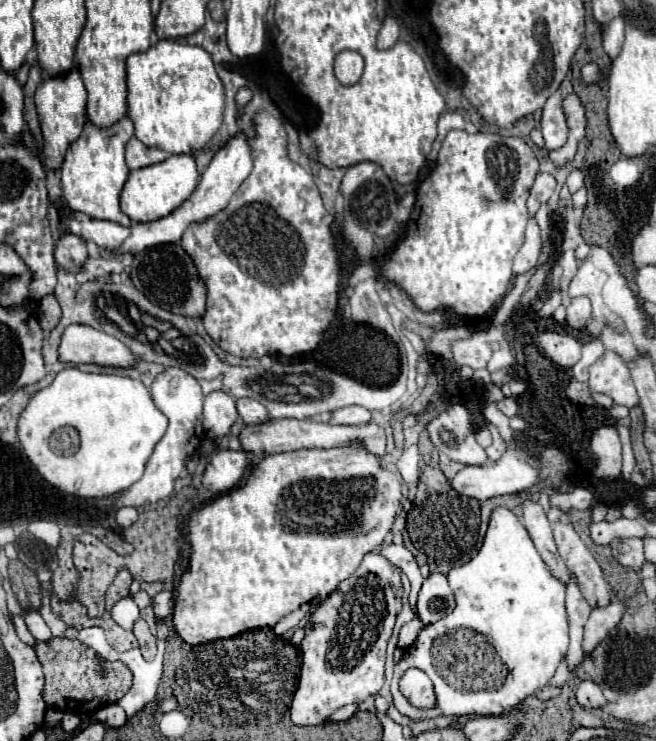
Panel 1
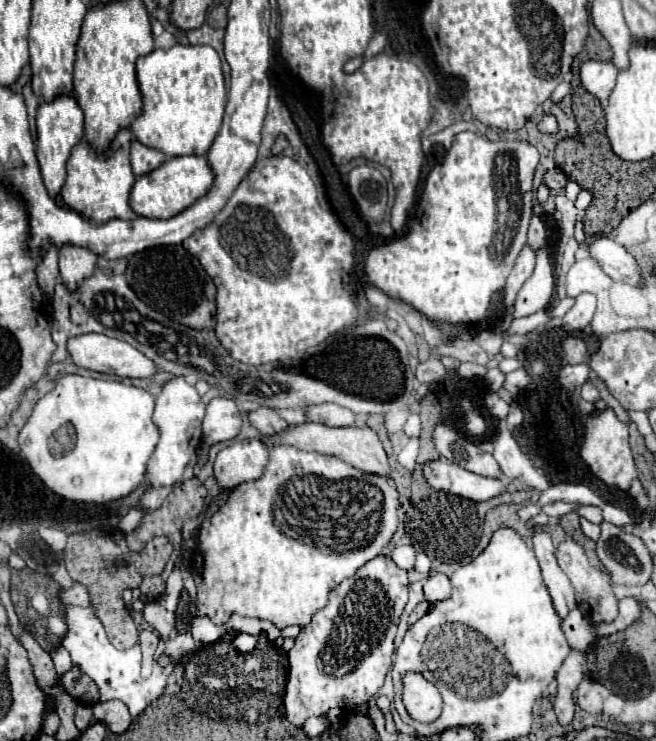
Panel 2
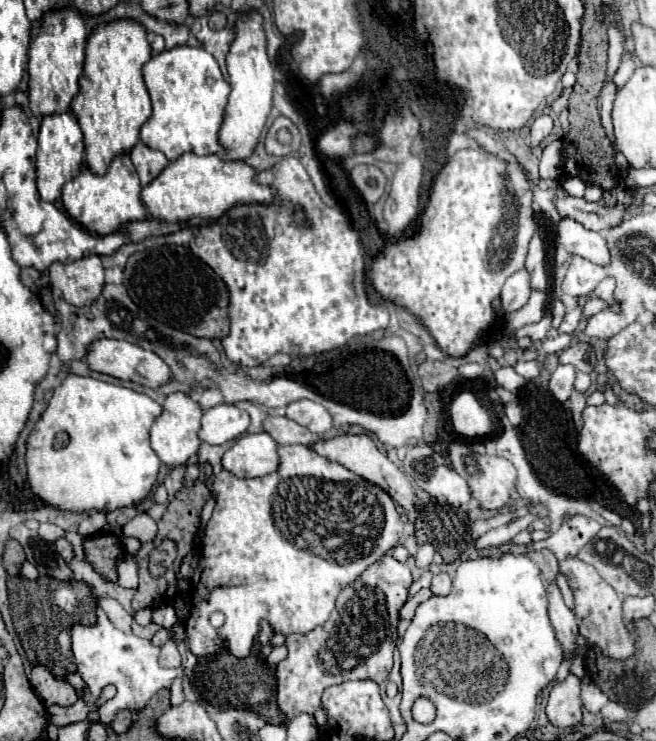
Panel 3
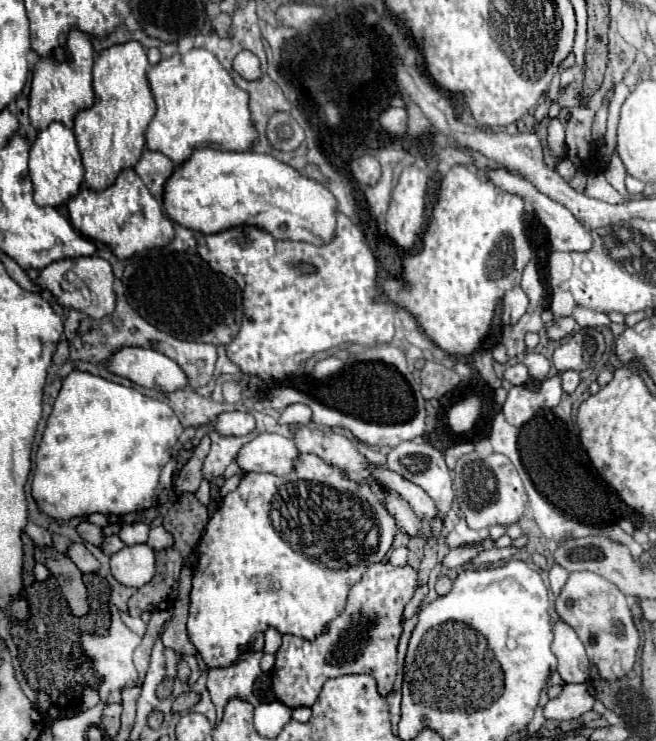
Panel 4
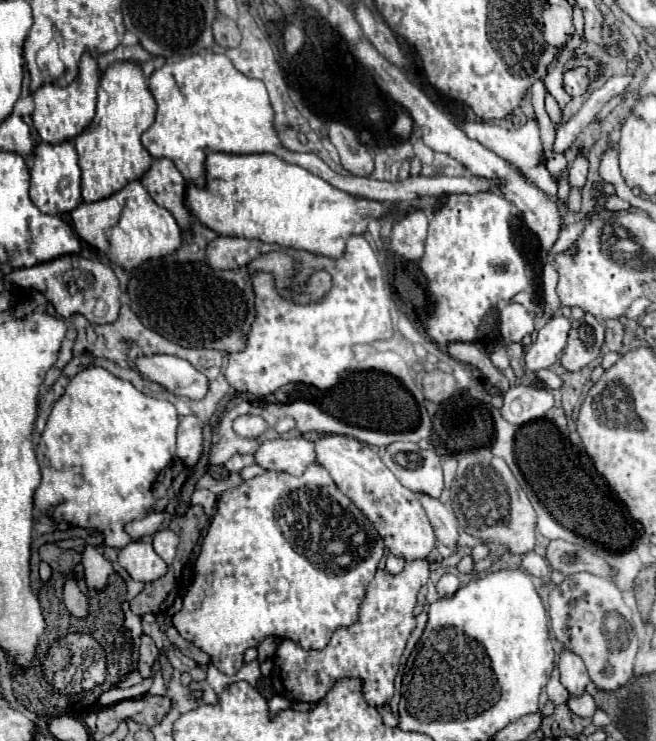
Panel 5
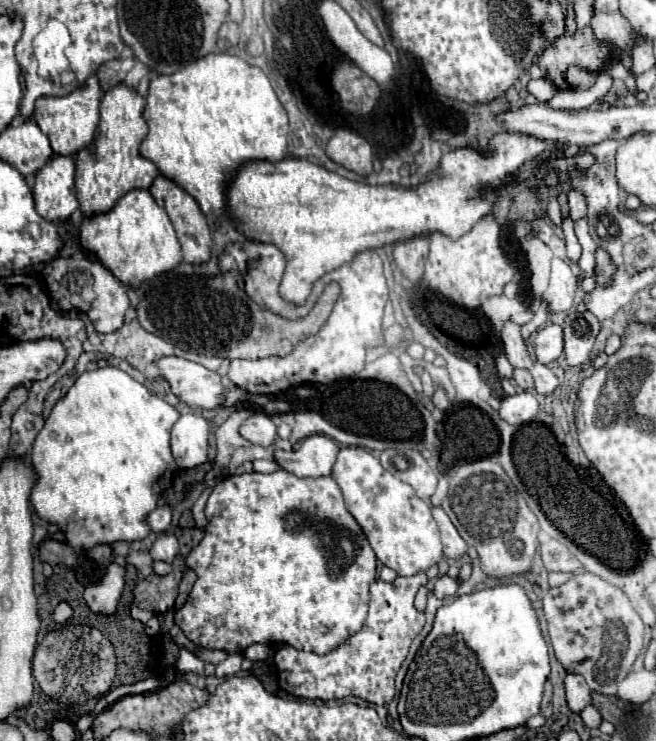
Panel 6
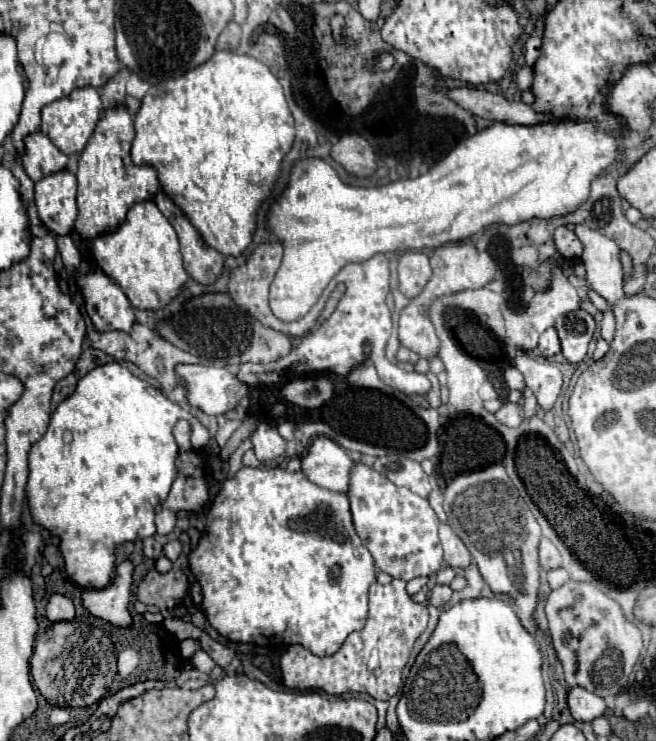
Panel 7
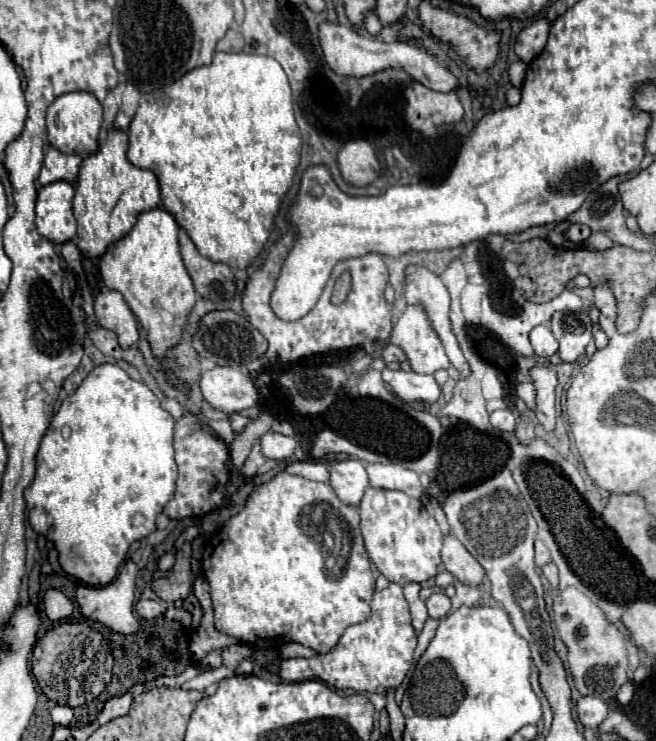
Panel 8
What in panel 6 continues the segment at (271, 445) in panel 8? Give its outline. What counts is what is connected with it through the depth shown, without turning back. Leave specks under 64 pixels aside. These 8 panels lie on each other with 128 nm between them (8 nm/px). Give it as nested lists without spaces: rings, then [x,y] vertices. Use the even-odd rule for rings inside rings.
[[[256,412],[246,418],[240,426],[240,436],[246,438],[250,444],[270,446],[276,440],[276,426],[264,412]]]

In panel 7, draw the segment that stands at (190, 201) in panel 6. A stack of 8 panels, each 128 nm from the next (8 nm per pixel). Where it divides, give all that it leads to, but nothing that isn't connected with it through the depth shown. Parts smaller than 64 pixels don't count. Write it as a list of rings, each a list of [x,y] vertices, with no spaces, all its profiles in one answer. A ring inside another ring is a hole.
[[[158,190],[158,194],[154,196],[154,202],[178,234],[184,268],[190,274],[190,278],[194,278],[200,284],[212,284],[222,272],[224,256],[214,248],[206,246],[206,242],[192,226],[188,216],[176,206],[176,202],[164,190]]]

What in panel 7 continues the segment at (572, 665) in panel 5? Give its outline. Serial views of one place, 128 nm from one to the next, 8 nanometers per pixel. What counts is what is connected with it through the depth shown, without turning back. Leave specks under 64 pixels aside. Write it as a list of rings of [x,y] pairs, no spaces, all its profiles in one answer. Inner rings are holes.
[[[574,686],[568,692],[568,708],[570,708],[570,714],[574,716],[574,720],[592,722],[594,718],[604,714],[606,702],[602,698],[598,698],[594,692]]]

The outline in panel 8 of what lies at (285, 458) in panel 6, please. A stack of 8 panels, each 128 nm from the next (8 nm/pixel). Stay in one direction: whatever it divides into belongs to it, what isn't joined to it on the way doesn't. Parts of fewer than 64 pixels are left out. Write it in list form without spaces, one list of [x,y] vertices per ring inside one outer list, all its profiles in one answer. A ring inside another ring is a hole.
[[[324,460],[326,468],[328,468],[328,476],[330,476],[330,486],[336,492],[336,496],[350,504],[350,506],[358,506],[358,502],[362,500],[362,494],[368,486],[368,476],[364,470],[364,464],[360,460],[334,460],[328,462]]]

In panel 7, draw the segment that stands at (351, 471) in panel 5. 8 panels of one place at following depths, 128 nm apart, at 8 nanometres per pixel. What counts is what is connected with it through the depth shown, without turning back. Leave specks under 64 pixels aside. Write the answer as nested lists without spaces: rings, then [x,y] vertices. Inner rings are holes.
[[[356,462],[350,472],[350,488],[348,488],[348,500],[350,500],[350,512],[354,518],[354,526],[358,536],[362,538],[362,544],[370,550],[376,566],[390,574],[392,578],[400,580],[412,580],[416,576],[430,576],[440,570],[442,566],[442,546],[438,540],[438,516],[428,504],[426,498],[420,498],[418,494],[410,492],[408,488],[400,488],[392,484],[384,474],[376,472],[372,466],[364,462]]]

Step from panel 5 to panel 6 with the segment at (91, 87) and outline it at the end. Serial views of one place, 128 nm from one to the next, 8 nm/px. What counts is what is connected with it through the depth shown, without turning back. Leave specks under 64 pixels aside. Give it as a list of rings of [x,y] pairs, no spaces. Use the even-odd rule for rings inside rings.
[[[92,74],[84,86],[76,88],[68,96],[54,98],[54,96],[42,96],[36,100],[34,108],[34,120],[40,126],[40,130],[48,136],[50,146],[56,154],[62,156],[74,156],[82,146],[88,146],[92,142],[94,130],[98,126],[98,104],[100,104],[102,88],[98,82],[98,76]]]

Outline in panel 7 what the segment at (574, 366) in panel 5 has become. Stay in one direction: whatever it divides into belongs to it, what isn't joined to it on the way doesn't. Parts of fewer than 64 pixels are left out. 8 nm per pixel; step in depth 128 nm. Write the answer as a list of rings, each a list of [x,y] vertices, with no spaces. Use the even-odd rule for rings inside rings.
[[[574,310],[556,320],[556,330],[562,342],[564,358],[572,364],[582,362],[596,330],[594,318],[584,310]]]

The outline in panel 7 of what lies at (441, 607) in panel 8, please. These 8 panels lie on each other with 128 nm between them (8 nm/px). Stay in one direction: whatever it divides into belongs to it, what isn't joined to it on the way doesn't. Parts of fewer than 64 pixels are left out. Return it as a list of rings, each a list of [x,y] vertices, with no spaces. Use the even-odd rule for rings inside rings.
[[[436,584],[434,588],[432,588],[432,594],[430,594],[430,604],[434,604],[434,606],[444,606],[450,598],[452,598],[452,588],[450,586],[442,586],[442,584]]]

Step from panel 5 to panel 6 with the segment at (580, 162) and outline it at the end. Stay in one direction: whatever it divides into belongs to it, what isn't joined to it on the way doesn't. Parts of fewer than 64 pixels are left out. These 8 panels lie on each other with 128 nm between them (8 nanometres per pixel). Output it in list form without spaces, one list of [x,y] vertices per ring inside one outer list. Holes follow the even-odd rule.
[[[572,188],[568,192],[568,206],[570,206],[572,220],[578,220],[578,218],[586,216],[586,200],[584,200],[584,194],[580,190]]]

